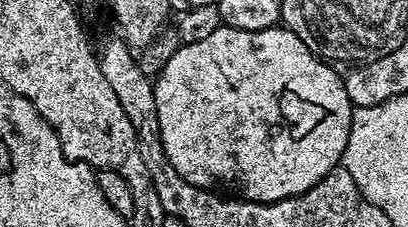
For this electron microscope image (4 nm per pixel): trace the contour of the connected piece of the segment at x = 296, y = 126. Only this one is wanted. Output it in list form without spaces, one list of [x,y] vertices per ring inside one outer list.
[[[221,24],[216,31],[212,31],[212,35],[208,35],[208,39],[200,39],[200,43],[181,44],[176,53],[172,55],[172,59],[169,59],[168,63],[165,63],[163,69],[159,71],[154,81],[154,94],[156,95],[158,134],[172,167],[176,167],[176,171],[180,171],[180,175],[184,179],[188,179],[188,183],[201,189],[229,191],[243,201],[263,203],[283,201],[300,195],[311,189],[316,183],[320,183],[320,179],[327,177],[332,170],[339,168],[344,155],[344,147],[348,143],[350,124],[355,111],[355,106],[350,103],[348,91],[342,80],[336,75],[336,71],[332,71],[330,65],[321,61],[308,45],[305,45],[291,29],[285,27],[244,31]]]

